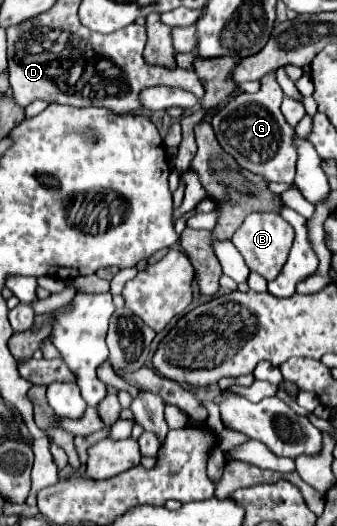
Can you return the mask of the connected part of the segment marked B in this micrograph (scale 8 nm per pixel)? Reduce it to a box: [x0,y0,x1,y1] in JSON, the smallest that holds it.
[232,213,294,281]

